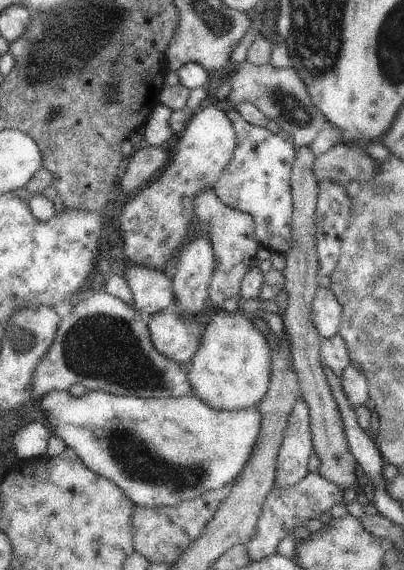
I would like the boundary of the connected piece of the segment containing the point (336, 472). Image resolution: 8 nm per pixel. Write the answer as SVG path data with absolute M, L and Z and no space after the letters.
M309 146L299 148L296 152L296 158L290 173L290 186L292 191L292 238L293 247L286 255L286 270L284 273L285 283L284 289L286 294L286 306L282 313L282 320L284 323L284 331L286 332L286 339L290 344L290 360L292 361L292 370L296 373L300 395L308 407L308 415L310 417L310 432L312 435L312 451L314 451L321 460L318 474L326 477L329 481L336 483L343 491L345 487L354 487L356 485L356 467L359 466L356 459L352 456L348 448L348 441L343 429L343 420L339 414L337 403L331 394L331 389L327 383L327 379L323 374L321 364L323 364L320 357L320 343L322 339L317 333L316 327L313 327L313 322L310 318L311 304L315 294L318 290L319 270L318 270L318 255L316 252L315 239L315 207L317 205L317 196L319 195L319 187L317 185L318 179L314 174L314 163L316 157Z

